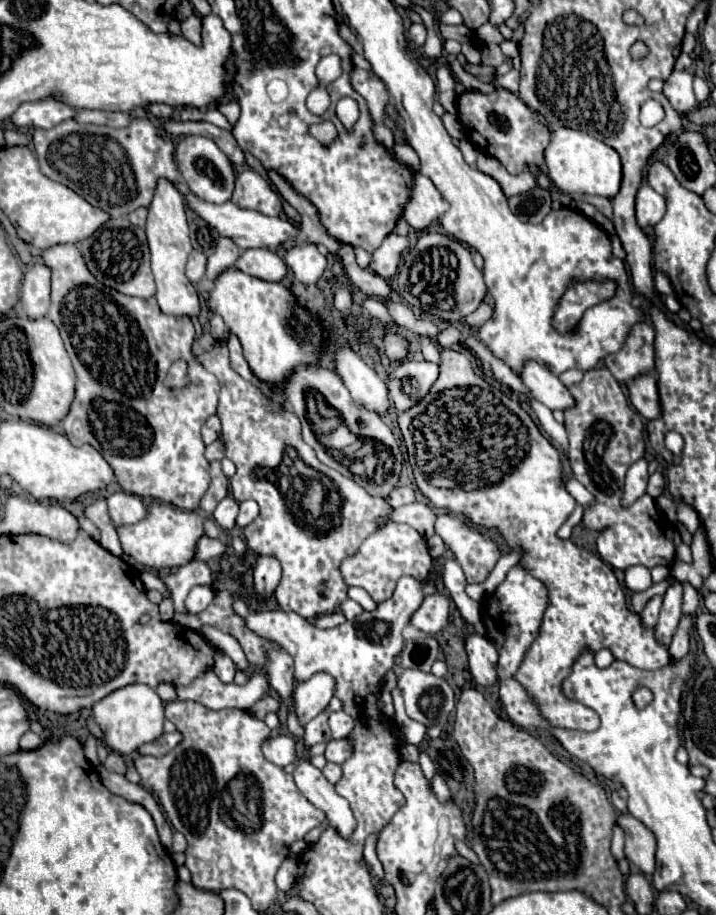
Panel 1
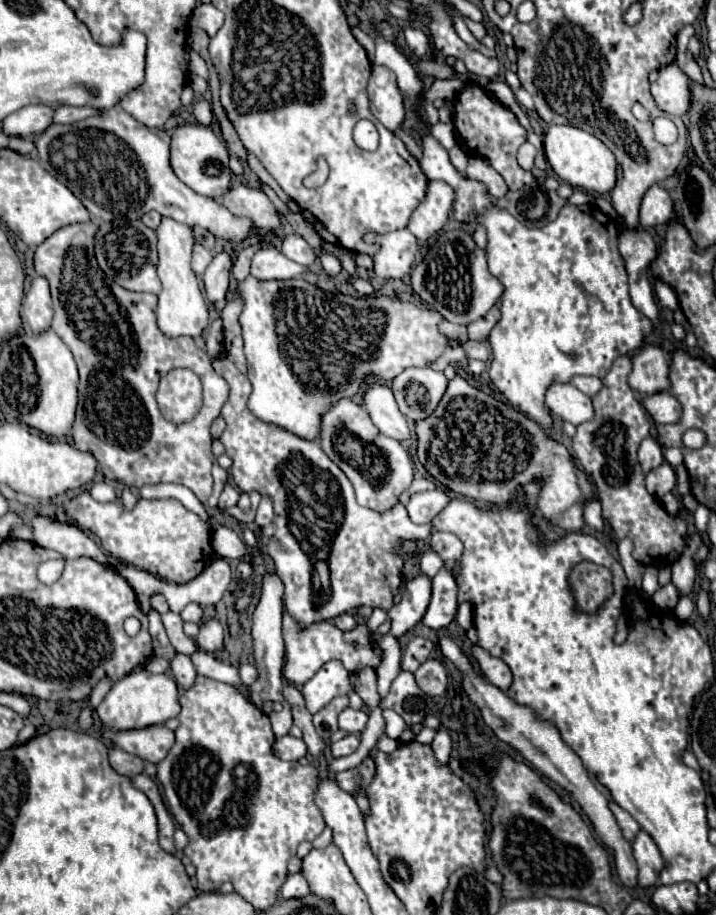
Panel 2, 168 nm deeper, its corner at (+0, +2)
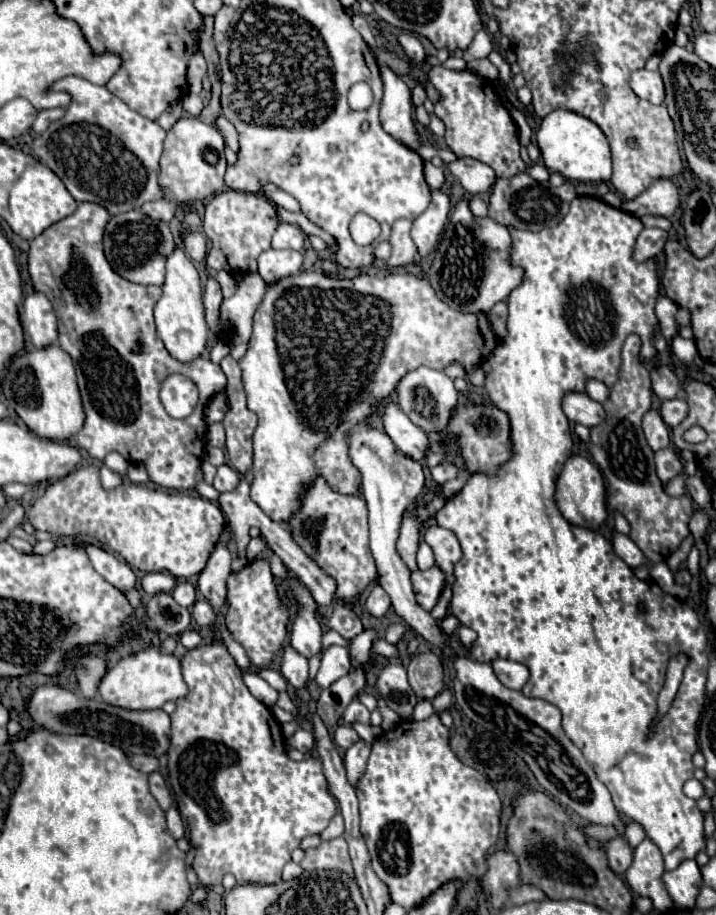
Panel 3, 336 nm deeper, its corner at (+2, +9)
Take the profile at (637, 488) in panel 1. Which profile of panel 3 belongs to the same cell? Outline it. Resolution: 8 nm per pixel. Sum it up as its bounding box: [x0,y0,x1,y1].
[643,411,671,451]

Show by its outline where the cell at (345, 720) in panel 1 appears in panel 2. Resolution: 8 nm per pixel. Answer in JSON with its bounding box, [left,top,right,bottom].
[339,708,367,734]

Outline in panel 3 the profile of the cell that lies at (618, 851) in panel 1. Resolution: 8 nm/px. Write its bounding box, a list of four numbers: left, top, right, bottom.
[625,821,645,847]

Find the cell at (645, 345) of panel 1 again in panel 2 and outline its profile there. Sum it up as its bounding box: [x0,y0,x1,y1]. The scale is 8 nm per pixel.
[629,346,669,394]

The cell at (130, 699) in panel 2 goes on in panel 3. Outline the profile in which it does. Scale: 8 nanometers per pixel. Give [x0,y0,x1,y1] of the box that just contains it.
[99,647,187,711]

